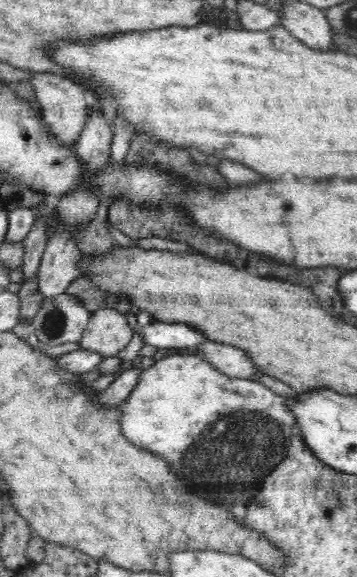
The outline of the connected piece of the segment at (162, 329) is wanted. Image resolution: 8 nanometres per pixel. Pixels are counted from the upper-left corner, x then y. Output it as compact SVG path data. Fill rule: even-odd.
M154 320L138 328L144 344L158 348L185 348L197 346L209 341L206 336L201 336L193 328L185 324L165 324Z

